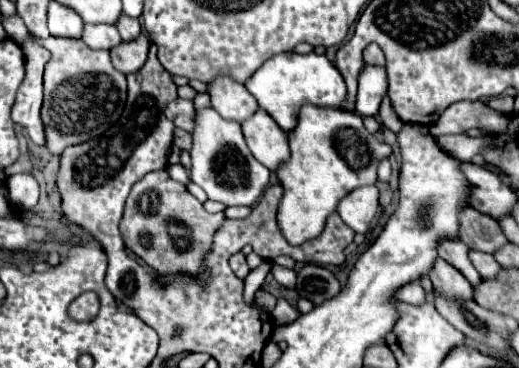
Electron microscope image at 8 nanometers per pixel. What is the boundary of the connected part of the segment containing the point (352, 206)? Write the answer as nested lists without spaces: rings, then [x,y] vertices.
[[[358,187],[350,191],[338,203],[338,215],[340,219],[354,229],[356,233],[368,233],[370,223],[378,211],[378,189],[376,187]]]

